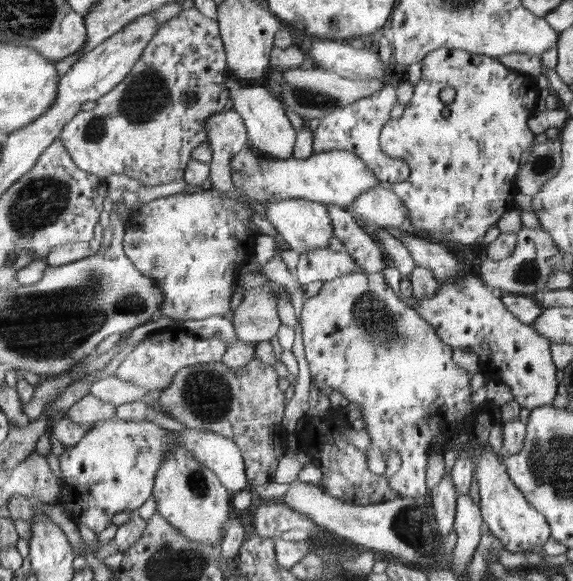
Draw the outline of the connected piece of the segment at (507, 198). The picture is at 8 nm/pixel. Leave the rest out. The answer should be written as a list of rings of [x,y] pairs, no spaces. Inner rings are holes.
[[[436,49],[421,61],[422,79],[415,87],[410,103],[398,120],[388,120],[382,135],[381,147],[394,159],[404,160],[411,167],[410,178],[390,187],[408,208],[408,229],[418,236],[450,241],[468,248],[476,245],[500,221],[500,217],[514,208],[516,171],[520,153],[532,145],[528,131],[528,115],[534,109],[536,89],[528,77],[518,75],[497,58],[470,53],[464,49]],[[446,87],[456,91],[450,104],[440,99]]]

